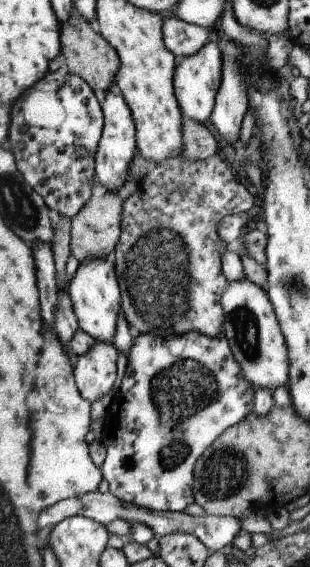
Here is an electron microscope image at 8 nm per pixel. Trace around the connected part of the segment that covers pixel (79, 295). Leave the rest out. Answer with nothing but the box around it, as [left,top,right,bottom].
[68,255,122,344]

